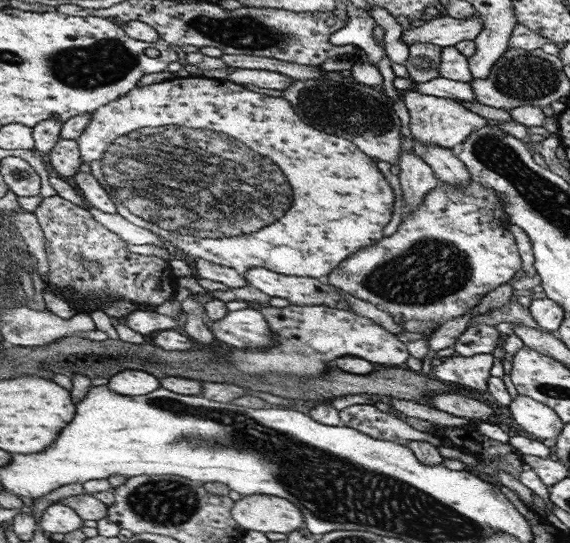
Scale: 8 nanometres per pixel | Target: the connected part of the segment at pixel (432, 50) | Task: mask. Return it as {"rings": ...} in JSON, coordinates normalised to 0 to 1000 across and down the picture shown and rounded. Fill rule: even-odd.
{"rings":[[[728,77],[716,85],[719,99],[711,123],[725,149],[742,153],[772,140],[768,120],[775,87],[753,77]]]}

